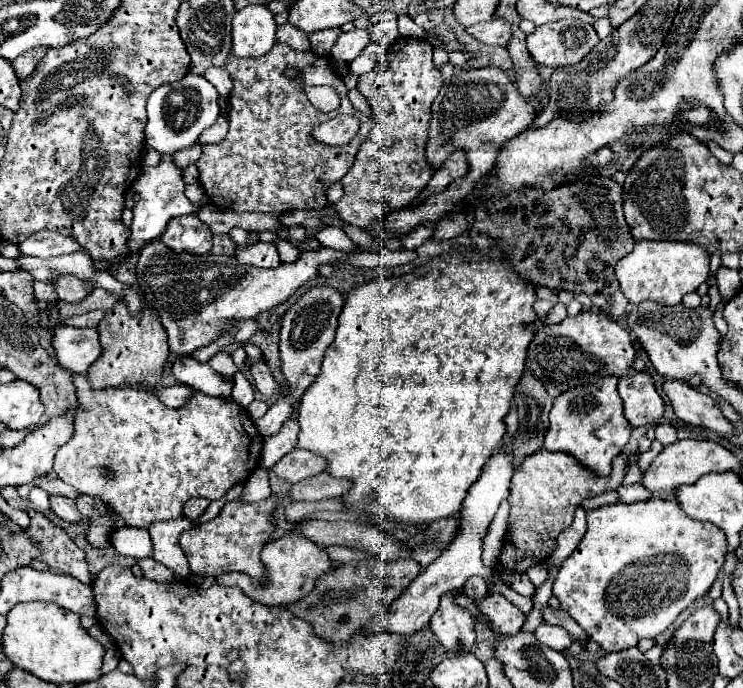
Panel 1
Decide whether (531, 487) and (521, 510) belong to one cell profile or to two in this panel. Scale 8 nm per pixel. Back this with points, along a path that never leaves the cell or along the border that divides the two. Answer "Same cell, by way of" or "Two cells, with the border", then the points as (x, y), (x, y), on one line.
Same cell, by way of (529, 499)

